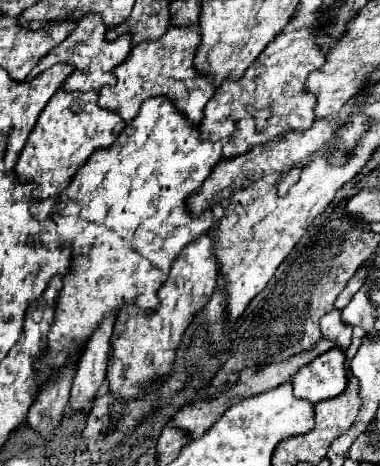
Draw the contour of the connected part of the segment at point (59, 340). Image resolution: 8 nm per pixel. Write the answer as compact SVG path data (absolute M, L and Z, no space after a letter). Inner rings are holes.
M150 97L142 103L140 107L140 113L126 125L126 129L122 131L122 135L116 139L116 143L112 143L108 149L96 149L94 155L84 163L84 167L80 167L76 171L76 175L72 177L72 183L66 187L66 191L62 191L60 195L60 201L66 205L64 209L60 211L54 211L52 215L52 221L56 223L56 229L60 231L60 237L68 243L72 243L72 267L68 271L68 275L64 275L64 287L62 287L62 293L60 293L60 301L58 301L58 309L56 309L56 321L50 329L50 335L48 335L48 347L50 347L50 357L44 357L42 361L36 363L36 369L40 371L40 383L44 383L44 379L48 379L48 375L54 373L54 369L58 369L62 365L68 362L69 356L76 355L76 361L79 360L80 353L84 343L88 341L88 337L92 335L92 331L100 325L100 321L104 319L104 315L112 313L112 311L120 311L120 307L124 307L126 303L136 303L140 307L156 307L158 299L156 299L156 291L160 287L160 283L164 283L168 271L170 271L170 263L172 259L182 251L182 247L186 247L192 239L208 233L218 221L220 217L224 215L226 207L228 207L228 201L220 201L220 203L212 203L200 217L192 215L188 211L188 197L202 185L202 181L212 173L214 165L220 161L222 157L222 145L224 145L226 139L220 139L220 141L204 141L202 139L202 133L200 133L200 127L194 125L184 113L178 111L176 105L172 105L172 101L168 97Z

